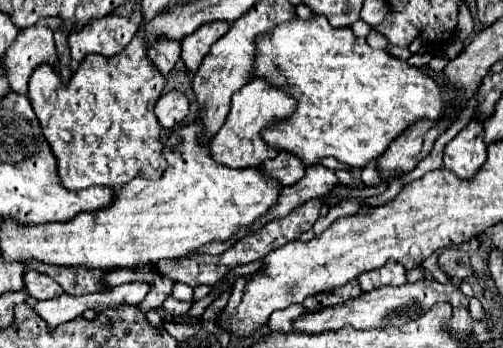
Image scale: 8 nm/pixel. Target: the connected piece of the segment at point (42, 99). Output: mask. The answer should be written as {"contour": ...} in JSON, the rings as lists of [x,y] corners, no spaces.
{"contour":[[[144,28],[138,30],[130,46],[112,58],[86,56],[68,86],[62,84],[52,66],[38,66],[30,78],[28,98],[58,160],[58,178],[66,190],[74,192],[88,186],[120,188],[136,176],[158,180],[164,174],[162,126],[154,114],[154,104],[166,78],[150,66],[142,32]]]}

